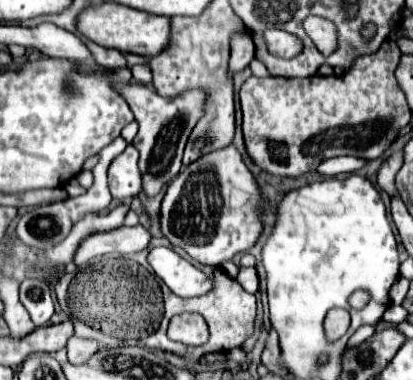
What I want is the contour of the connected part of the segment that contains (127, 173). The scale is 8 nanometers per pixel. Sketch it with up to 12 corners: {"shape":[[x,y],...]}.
{"shape":[[133,145],[107,169],[113,197],[141,193],[139,153]]}

